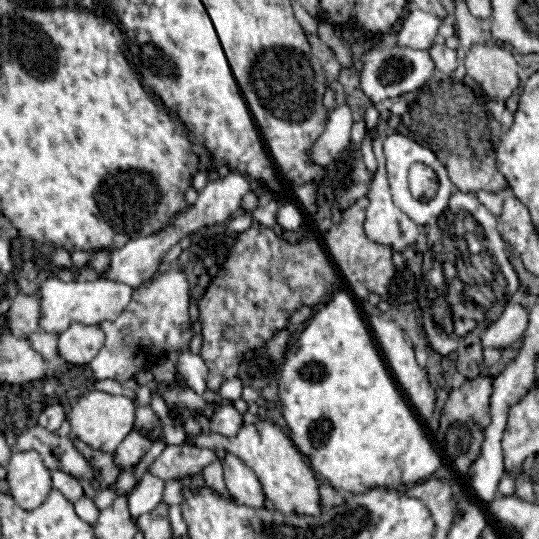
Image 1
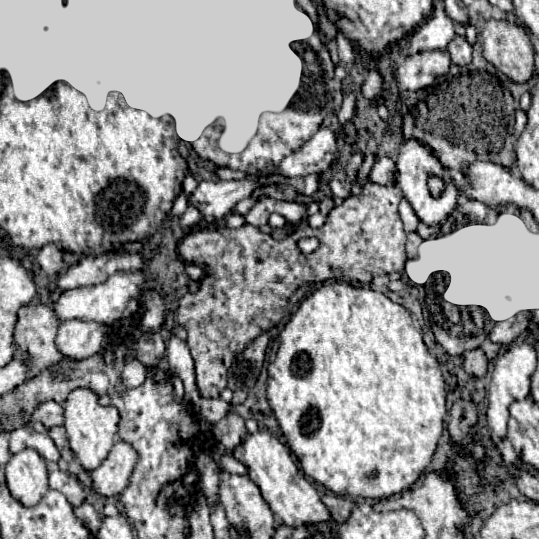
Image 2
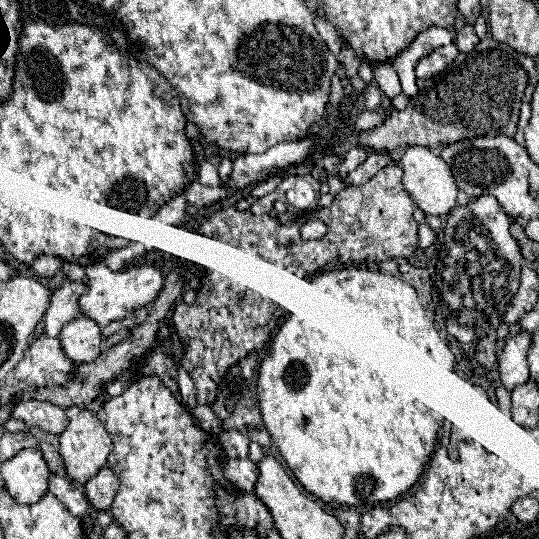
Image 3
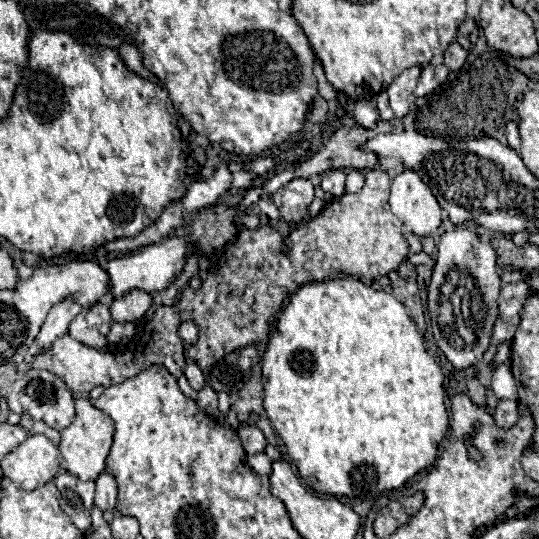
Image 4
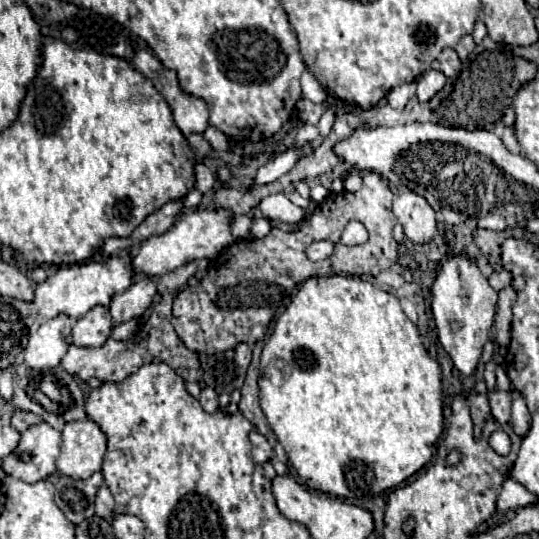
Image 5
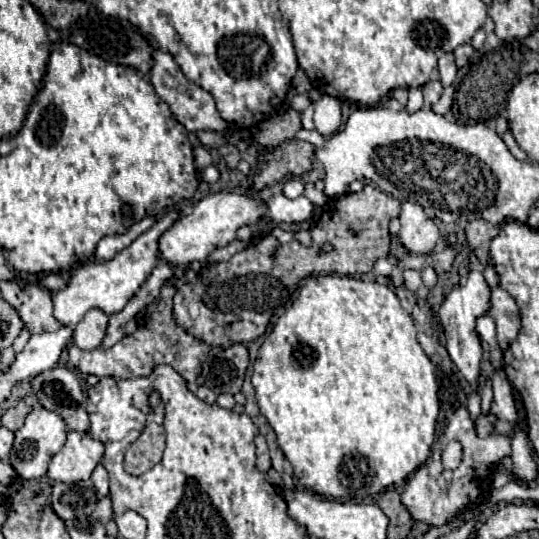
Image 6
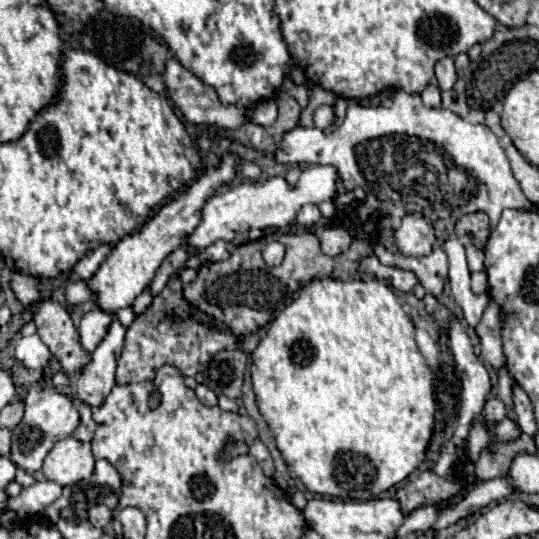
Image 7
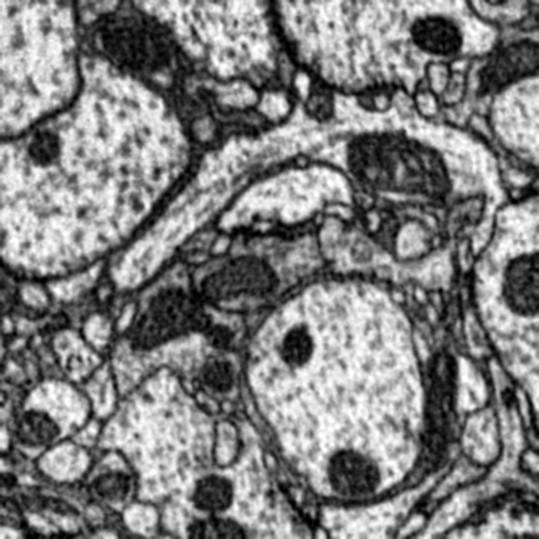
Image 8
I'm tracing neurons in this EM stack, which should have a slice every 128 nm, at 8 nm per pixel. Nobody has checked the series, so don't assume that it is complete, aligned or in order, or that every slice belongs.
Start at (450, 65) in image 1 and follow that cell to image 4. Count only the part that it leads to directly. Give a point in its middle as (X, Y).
(456, 56)

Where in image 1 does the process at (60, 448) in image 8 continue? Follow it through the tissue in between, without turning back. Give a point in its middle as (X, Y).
(100, 419)

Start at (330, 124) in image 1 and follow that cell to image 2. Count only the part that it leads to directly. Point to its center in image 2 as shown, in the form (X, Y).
(314, 159)

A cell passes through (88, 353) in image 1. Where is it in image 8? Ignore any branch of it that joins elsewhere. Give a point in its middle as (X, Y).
(98, 330)

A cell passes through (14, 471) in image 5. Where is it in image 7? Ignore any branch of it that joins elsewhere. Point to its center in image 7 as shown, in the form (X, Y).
(49, 418)

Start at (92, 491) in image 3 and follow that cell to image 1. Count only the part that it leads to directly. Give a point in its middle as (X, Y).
(136, 446)

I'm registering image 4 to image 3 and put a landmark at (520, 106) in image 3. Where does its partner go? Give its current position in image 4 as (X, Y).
(512, 121)

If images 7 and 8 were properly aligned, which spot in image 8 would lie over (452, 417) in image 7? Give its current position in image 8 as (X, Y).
(448, 414)

